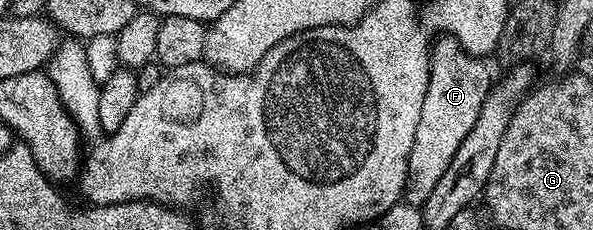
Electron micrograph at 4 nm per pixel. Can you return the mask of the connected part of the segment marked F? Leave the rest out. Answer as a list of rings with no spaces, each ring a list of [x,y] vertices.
[[[439,36],[431,47],[431,71],[429,88],[425,92],[425,104],[421,104],[421,120],[417,123],[417,136],[409,152],[405,198],[408,203],[421,204],[437,188],[437,180],[445,176],[445,168],[453,164],[453,156],[461,148],[465,136],[469,136],[477,116],[481,116],[481,104],[491,91],[493,77],[487,71],[488,63],[474,58],[450,36]]]

